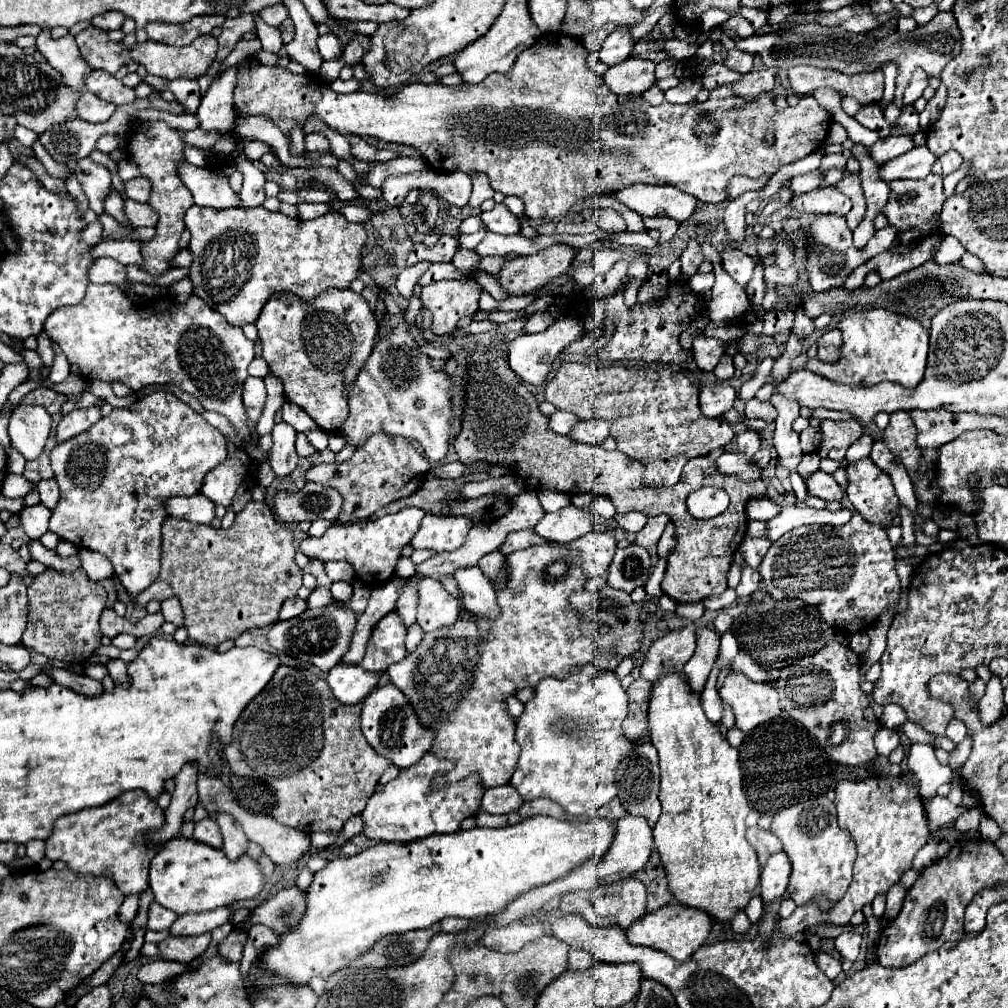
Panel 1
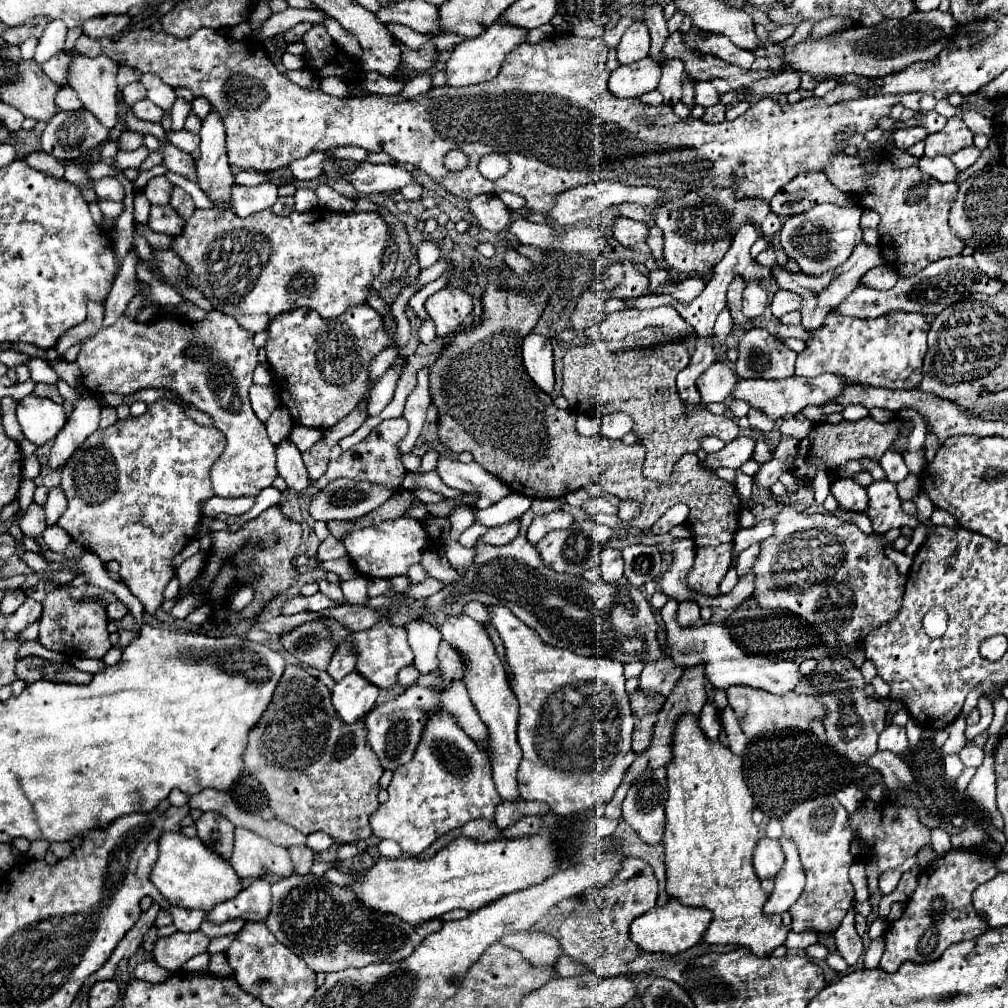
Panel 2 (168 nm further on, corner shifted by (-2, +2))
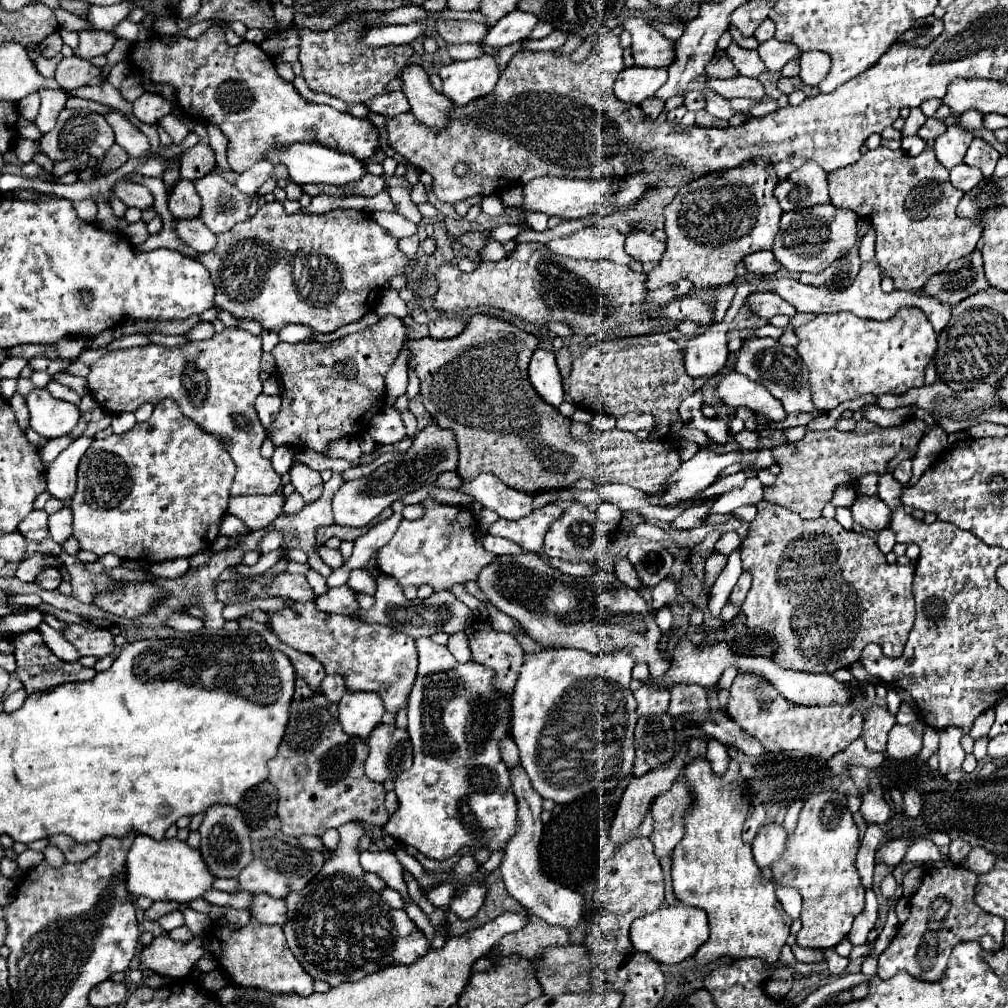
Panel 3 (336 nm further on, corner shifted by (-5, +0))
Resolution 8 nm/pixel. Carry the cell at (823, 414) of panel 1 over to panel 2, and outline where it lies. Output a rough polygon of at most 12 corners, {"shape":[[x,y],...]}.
{"shape":[[850,405],[844,409],[846,421],[858,421],[868,417],[868,409],[860,405]]}

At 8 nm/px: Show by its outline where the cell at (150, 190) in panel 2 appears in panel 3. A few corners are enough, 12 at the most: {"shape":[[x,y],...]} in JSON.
{"shape":[[175,181],[167,199],[173,217],[199,217],[193,183]]}

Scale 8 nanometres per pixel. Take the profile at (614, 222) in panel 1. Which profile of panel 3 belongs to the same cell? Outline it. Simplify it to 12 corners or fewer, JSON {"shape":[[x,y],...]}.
{"shape":[[651,233],[627,235],[625,251],[639,263],[655,263],[665,243]]}

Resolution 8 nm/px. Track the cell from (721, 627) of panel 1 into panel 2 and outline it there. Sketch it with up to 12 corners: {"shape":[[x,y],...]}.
{"shape":[[679,603],[662,607],[668,653],[704,665],[720,689],[750,685],[786,695],[804,679],[786,659],[752,657],[722,623],[682,627]]}

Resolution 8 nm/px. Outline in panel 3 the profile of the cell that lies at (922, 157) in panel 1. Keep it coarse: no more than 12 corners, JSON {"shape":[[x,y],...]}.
{"shape":[[955,165],[949,171],[951,185],[963,193],[981,179],[981,171],[969,165]]}

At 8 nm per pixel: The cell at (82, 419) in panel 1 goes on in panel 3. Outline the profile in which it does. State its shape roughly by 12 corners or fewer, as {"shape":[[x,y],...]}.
{"shape":[[77,437],[47,467],[47,491],[57,499],[75,493],[79,459],[95,437]]}

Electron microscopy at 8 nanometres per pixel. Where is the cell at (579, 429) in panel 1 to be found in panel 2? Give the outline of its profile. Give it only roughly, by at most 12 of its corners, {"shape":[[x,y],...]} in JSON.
{"shape":[[624,413],[602,417],[602,435],[622,439],[634,427]]}

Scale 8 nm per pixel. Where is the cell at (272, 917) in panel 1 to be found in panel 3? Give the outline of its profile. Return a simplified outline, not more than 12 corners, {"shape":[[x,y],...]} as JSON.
{"shape":[[363,825],[285,897],[287,945],[331,987],[431,941],[363,881]]}

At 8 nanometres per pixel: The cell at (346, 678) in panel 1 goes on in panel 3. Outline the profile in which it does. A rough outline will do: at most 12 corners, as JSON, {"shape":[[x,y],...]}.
{"shape":[[347,691],[339,701],[343,731],[367,739],[381,723],[383,699]]}

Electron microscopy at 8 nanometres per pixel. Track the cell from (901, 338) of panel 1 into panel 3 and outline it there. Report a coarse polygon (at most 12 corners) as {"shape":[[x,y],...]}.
{"shape":[[917,307],[797,327],[813,403],[923,387],[937,333]]}

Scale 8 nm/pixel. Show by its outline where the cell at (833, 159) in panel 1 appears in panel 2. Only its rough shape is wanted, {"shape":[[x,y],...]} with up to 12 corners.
{"shape":[[836,155],[840,191],[880,215],[882,259],[900,277],[960,255],[958,185],[914,163]]}

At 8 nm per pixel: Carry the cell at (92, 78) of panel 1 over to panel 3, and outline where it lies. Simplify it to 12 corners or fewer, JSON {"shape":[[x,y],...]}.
{"shape":[[165,115],[157,127],[171,135],[173,143],[181,143],[189,129],[179,117]]}

